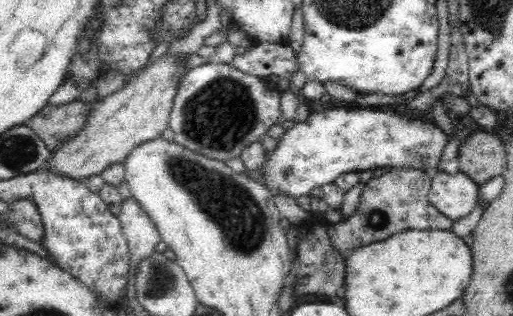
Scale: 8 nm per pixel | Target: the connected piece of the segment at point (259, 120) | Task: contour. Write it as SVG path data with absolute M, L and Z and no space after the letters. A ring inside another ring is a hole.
M204 63L200 67L190 69L176 85L176 95L172 99L170 129L174 131L174 137L176 137L174 141L196 155L204 155L216 161L238 159L240 153L246 149L246 145L256 143L262 135L266 135L268 127L272 127L276 121L282 123L282 105L280 105L278 87L270 79L248 75L228 63L222 63L222 65Z

